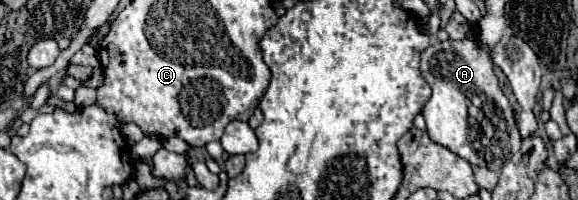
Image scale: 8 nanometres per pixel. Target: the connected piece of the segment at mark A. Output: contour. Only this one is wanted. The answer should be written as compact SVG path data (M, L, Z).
M461 39L461 41L443 41L433 43L421 53L421 75L427 79L427 83L433 89L431 99L423 107L423 117L427 123L429 137L453 151L455 155L467 159L471 165L477 167L489 167L491 171L497 171L513 157L513 153L521 147L521 135L515 125L513 109L499 89L499 83L493 75L493 65L489 59L489 53L473 39Z

